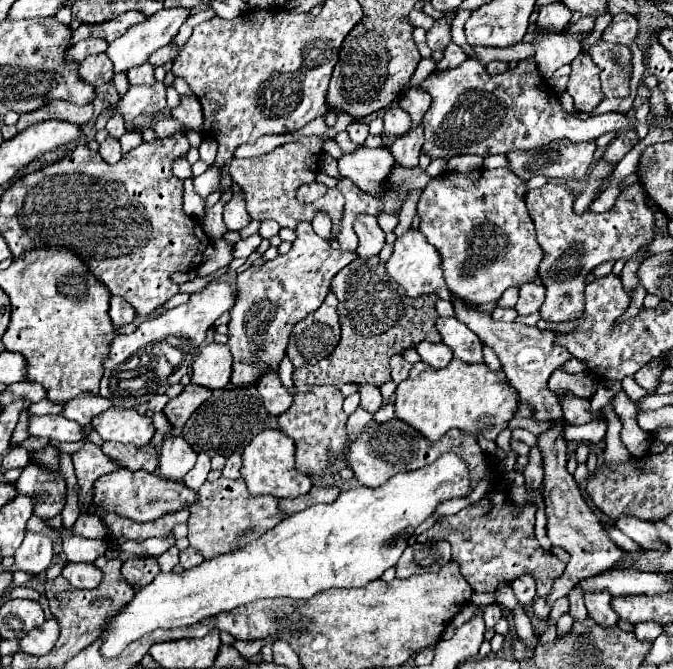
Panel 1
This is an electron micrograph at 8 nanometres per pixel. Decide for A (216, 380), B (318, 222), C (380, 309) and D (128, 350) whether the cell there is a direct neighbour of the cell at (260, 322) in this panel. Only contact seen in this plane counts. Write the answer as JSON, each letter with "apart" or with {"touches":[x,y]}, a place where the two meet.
{"A":{"touches":[231,364]},"B":{"touches":[317,233]},"C":{"touches":[339,271]},"D":{"touches":[236,298]}}

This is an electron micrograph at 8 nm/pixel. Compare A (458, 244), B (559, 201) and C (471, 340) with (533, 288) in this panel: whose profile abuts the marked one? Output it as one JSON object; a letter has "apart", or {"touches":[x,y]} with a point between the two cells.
{"A":{"touches":[528,282]},"B":{"touches":[545,292]},"C":"apart"}

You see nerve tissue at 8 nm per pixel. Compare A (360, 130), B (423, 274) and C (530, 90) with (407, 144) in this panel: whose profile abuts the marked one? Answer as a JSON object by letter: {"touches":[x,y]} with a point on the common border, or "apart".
{"A":"apart","B":"apart","C":{"touches":[423,137]}}

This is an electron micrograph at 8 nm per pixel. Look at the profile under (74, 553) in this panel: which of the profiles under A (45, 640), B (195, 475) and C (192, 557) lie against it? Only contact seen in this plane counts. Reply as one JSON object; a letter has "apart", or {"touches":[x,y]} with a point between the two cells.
{"A":"apart","B":"apart","C":"apart"}

